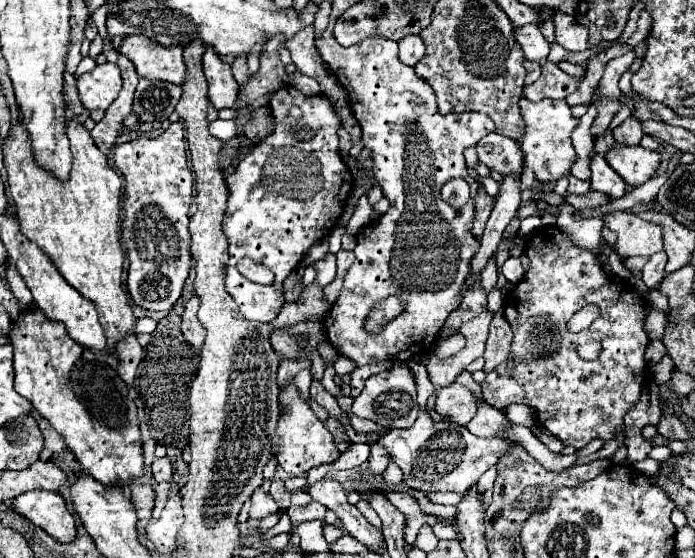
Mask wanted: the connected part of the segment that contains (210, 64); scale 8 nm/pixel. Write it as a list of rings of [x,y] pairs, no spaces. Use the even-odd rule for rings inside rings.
[[[213,47],[205,49],[203,55],[203,71],[209,81],[209,99],[217,109],[233,107],[237,99],[239,85],[231,73],[231,65],[223,63],[221,57],[213,51]]]

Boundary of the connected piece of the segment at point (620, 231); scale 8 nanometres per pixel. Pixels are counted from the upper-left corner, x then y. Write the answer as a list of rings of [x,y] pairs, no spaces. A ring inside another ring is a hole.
[[[615,211],[603,215],[605,227],[617,235],[615,251],[619,257],[651,257],[663,249],[661,229],[633,213]]]

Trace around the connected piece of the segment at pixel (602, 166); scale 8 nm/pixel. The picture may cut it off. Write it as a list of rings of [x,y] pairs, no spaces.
[[[595,155],[591,161],[591,189],[605,193],[609,199],[619,199],[627,193],[627,183],[607,165],[603,157]]]

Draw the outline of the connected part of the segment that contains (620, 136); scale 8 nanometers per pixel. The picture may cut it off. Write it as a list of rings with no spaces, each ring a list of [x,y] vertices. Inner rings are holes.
[[[629,115],[619,127],[613,129],[613,137],[625,145],[637,145],[643,137],[643,121],[635,115]]]

